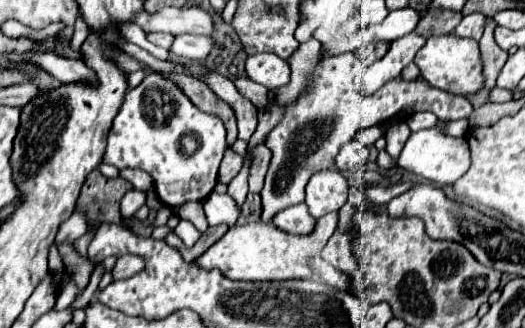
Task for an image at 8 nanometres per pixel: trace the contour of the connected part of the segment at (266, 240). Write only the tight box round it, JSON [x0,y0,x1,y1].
[195,212,339,280]

